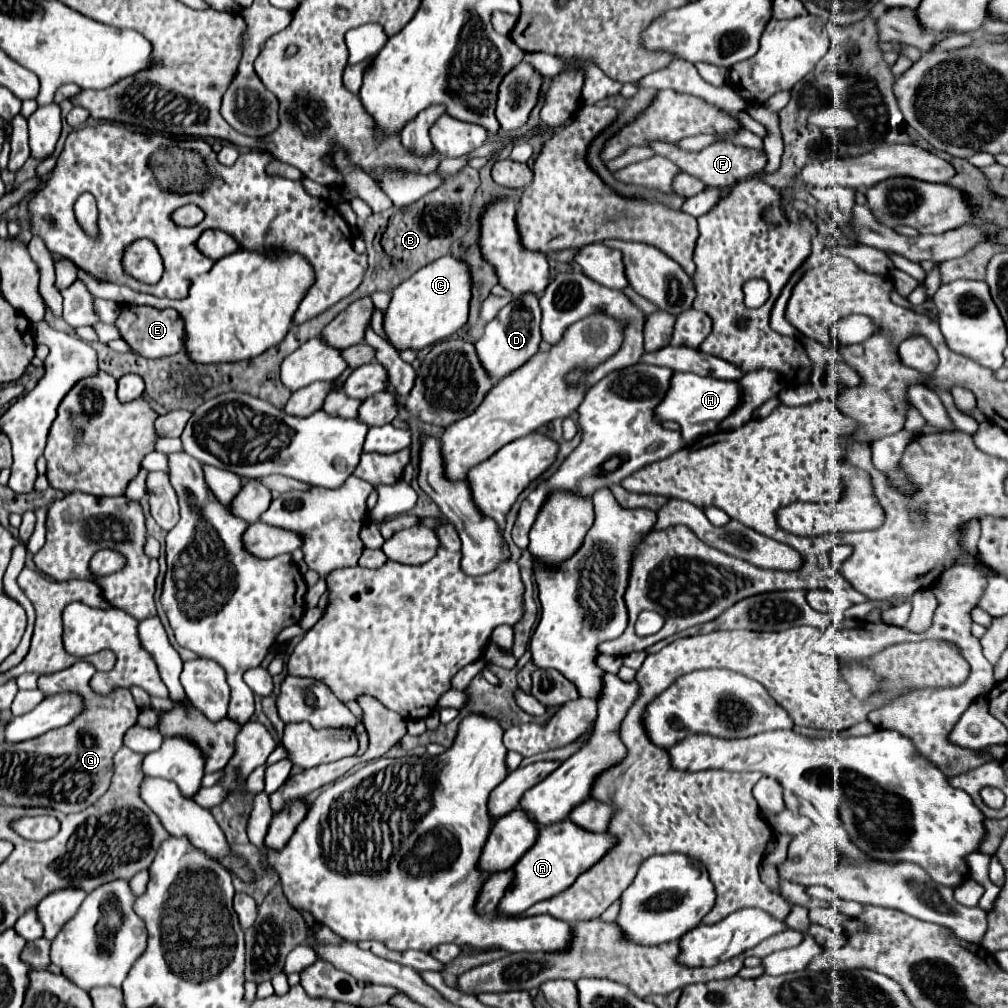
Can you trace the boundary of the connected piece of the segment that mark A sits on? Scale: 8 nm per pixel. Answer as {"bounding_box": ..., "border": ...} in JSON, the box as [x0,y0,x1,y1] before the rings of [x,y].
{"bounding_box":[497,820,617,914],"border":[[[563,820],[551,826],[543,826],[535,846],[517,862],[513,886],[505,892],[505,898],[499,902],[497,910],[503,914],[521,914],[531,908],[535,902],[553,898],[561,890],[573,886],[579,874],[593,868],[613,846],[617,844],[617,836],[611,832],[589,832],[577,826],[571,820]]]}

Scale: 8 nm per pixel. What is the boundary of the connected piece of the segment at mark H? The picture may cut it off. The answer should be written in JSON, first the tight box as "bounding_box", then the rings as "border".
{"bounding_box":[655,374,743,442],"border":[[[675,374],[671,378],[671,388],[661,406],[655,410],[655,414],[661,420],[675,420],[681,424],[683,442],[693,442],[705,434],[713,434],[717,426],[735,412],[735,408],[741,404],[743,390],[739,382],[727,382],[727,380],[713,380],[713,378],[701,378],[697,374]]]}

